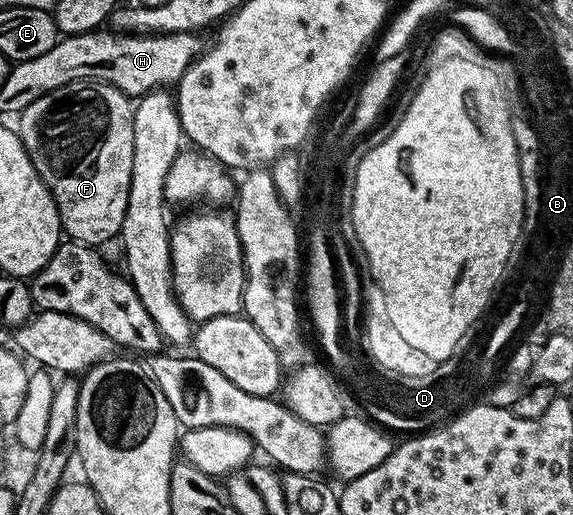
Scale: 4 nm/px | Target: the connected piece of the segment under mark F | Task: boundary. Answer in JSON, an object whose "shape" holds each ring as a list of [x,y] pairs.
{"shape":[[[70,82],[68,86],[57,88],[53,92],[49,92],[45,96],[41,96],[37,100],[33,100],[33,104],[29,104],[29,108],[25,108],[18,115],[17,133],[19,139],[23,141],[25,152],[29,156],[29,160],[33,162],[33,168],[37,168],[37,172],[41,176],[41,180],[49,188],[49,192],[53,196],[53,200],[59,206],[59,224],[62,233],[66,235],[72,242],[82,242],[84,246],[92,248],[102,247],[102,242],[107,242],[112,237],[118,235],[121,224],[125,220],[125,204],[129,204],[129,180],[133,176],[133,102],[126,94],[115,86],[111,86],[108,82]]]}

